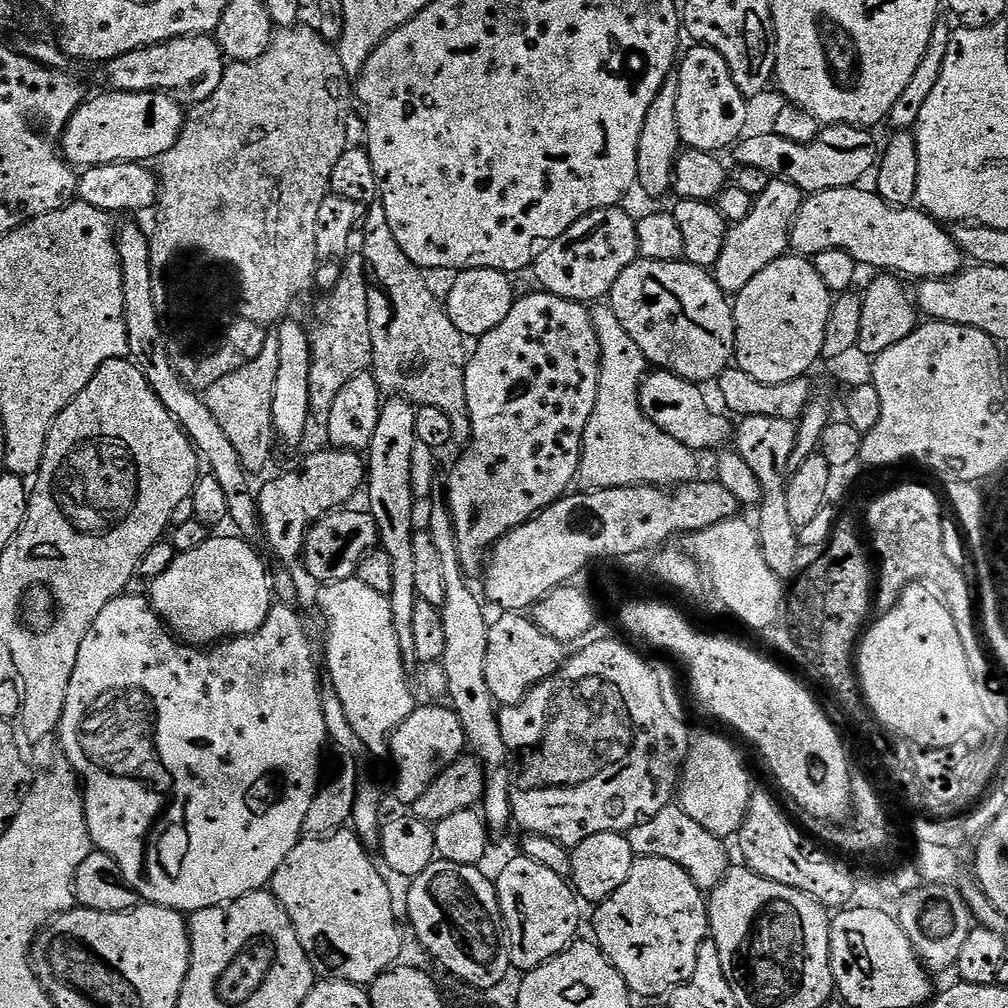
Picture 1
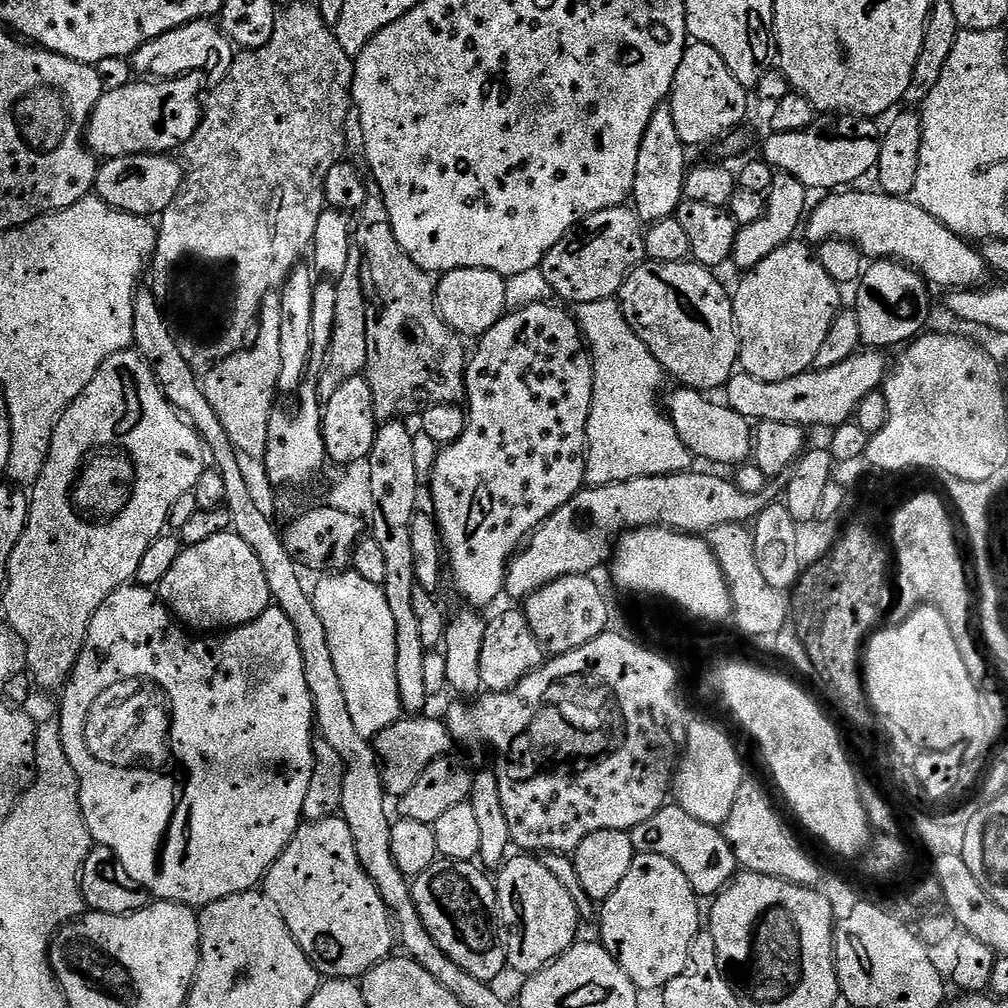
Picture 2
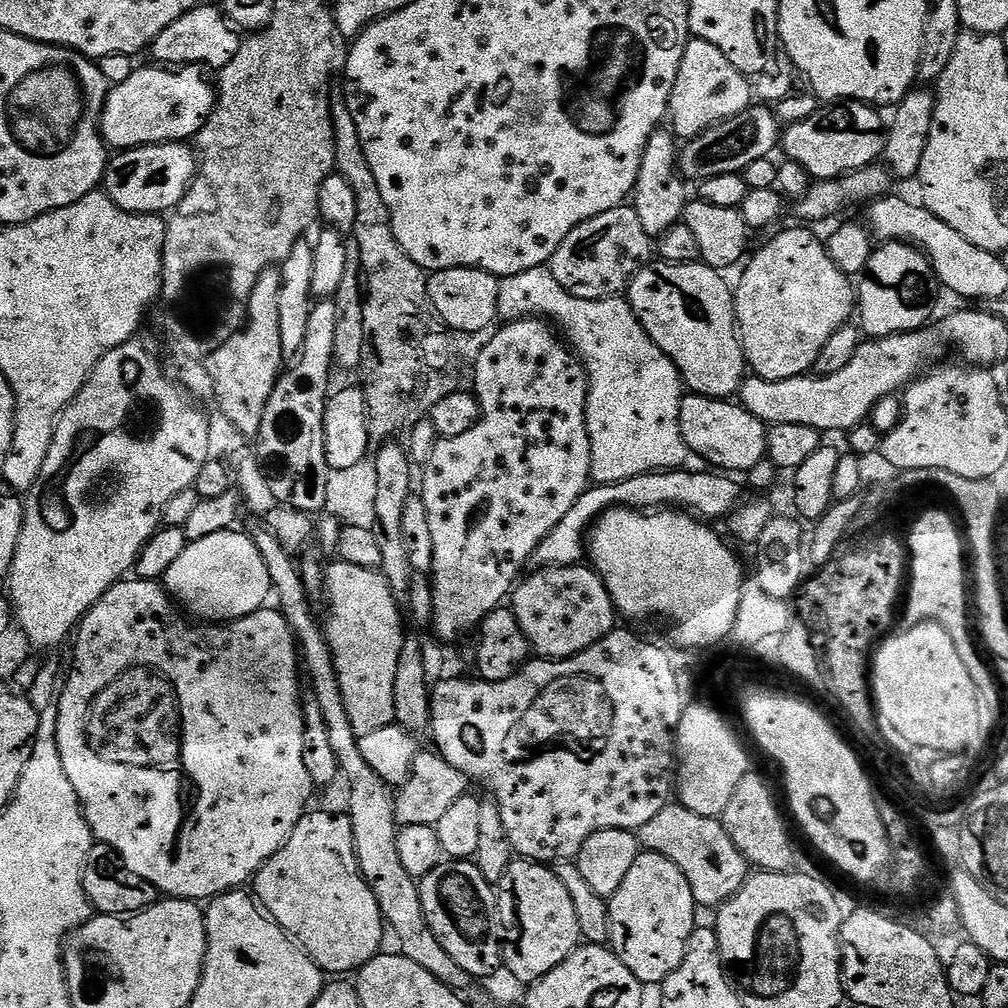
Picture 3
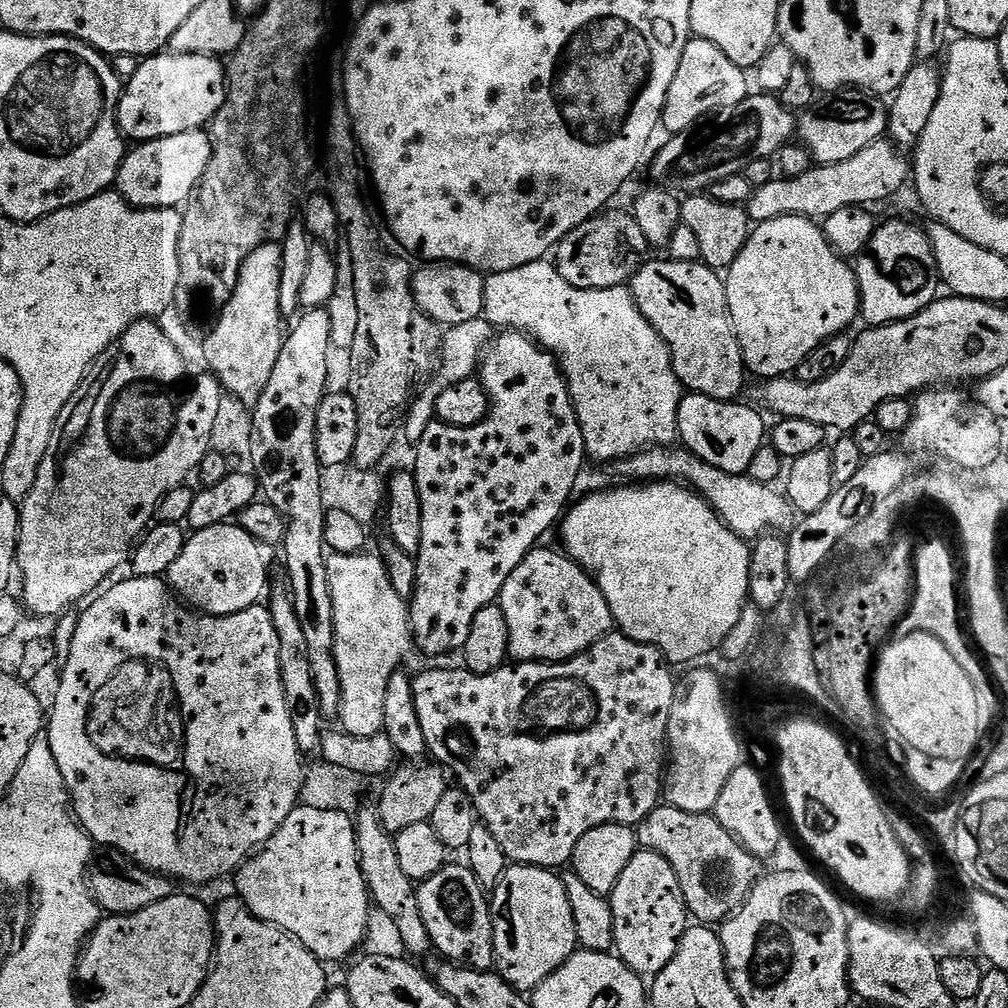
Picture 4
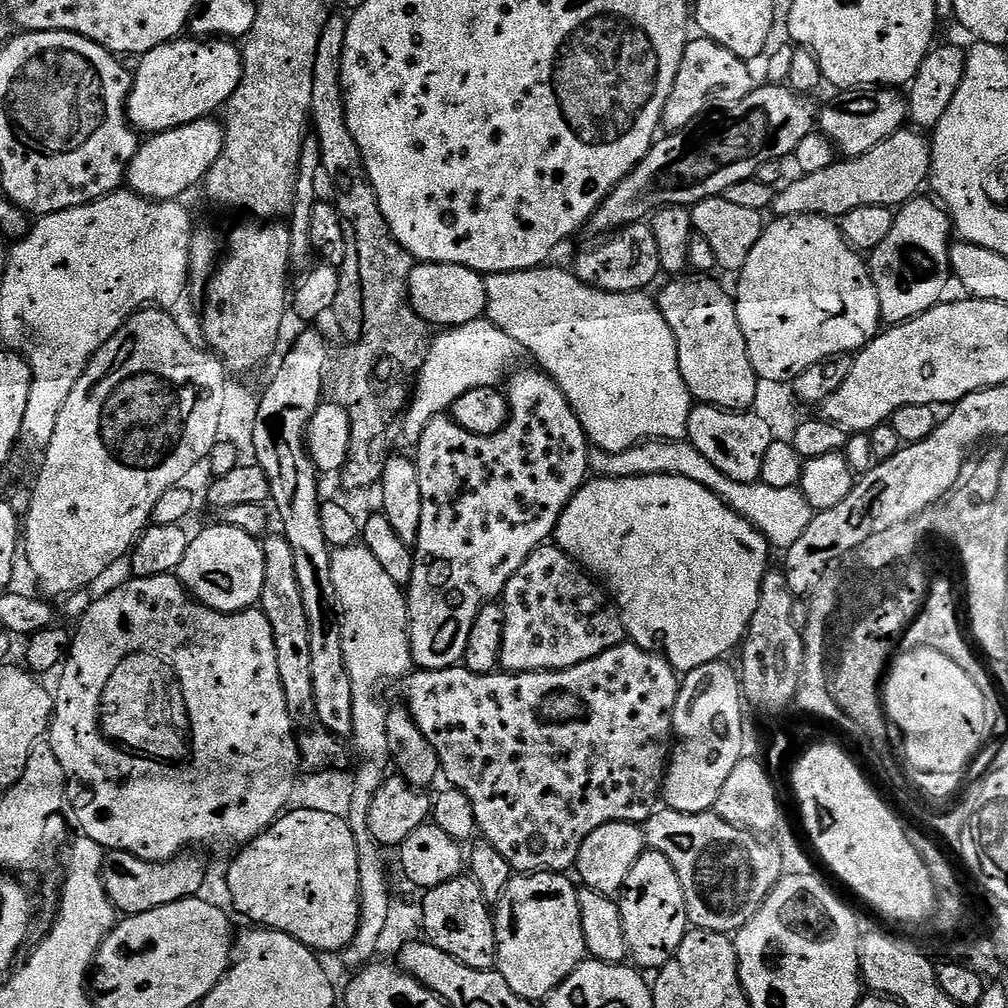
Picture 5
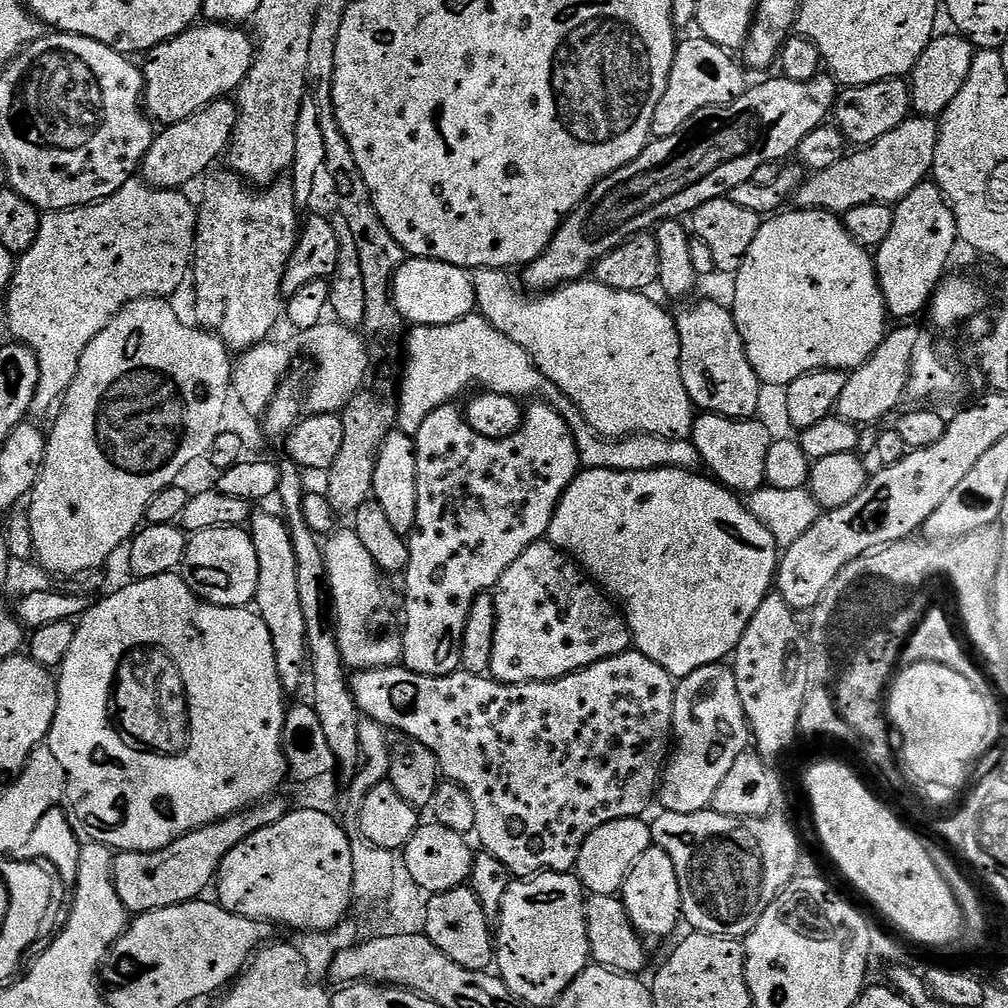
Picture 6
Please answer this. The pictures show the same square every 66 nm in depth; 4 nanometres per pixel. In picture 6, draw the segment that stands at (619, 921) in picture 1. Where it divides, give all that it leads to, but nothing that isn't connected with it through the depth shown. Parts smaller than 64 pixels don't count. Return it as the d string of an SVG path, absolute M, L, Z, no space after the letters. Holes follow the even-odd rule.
M653 846L638 858L638 862L634 862L622 889L622 899L624 909L641 937L668 936L675 930L676 923L679 925L682 920L680 887L678 874L674 874L674 862L670 862L666 850Z

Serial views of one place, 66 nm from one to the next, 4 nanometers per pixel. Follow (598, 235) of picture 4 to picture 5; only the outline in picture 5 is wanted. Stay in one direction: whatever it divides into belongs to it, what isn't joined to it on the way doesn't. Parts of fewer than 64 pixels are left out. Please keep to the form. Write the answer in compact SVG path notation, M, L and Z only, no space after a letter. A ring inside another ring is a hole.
M647 223L628 224L625 228L615 231L601 240L604 240L601 244L596 244L593 248L588 248L576 256L574 271L576 277L584 284L603 292L638 292L647 289L647 284L654 283L656 276L661 275L658 242L654 242L654 234Z

